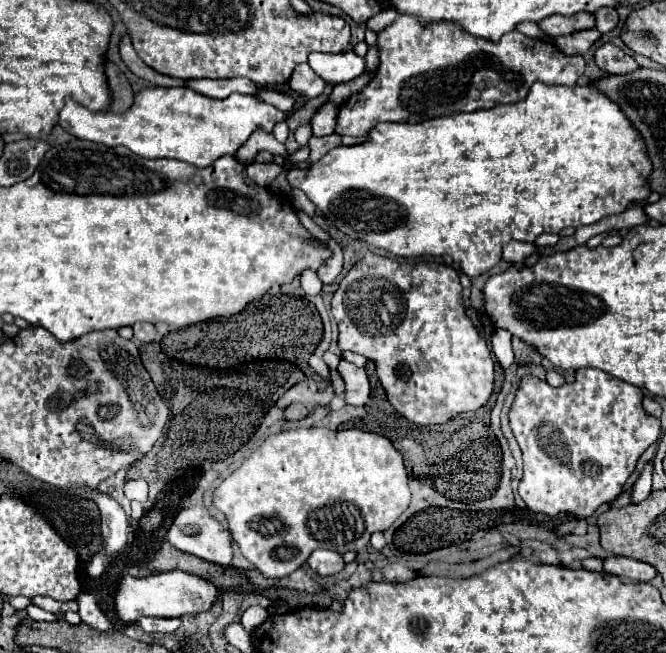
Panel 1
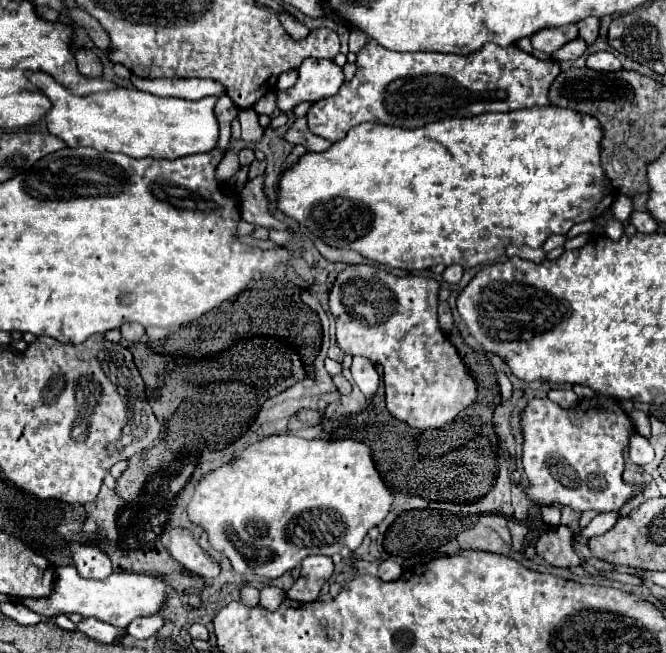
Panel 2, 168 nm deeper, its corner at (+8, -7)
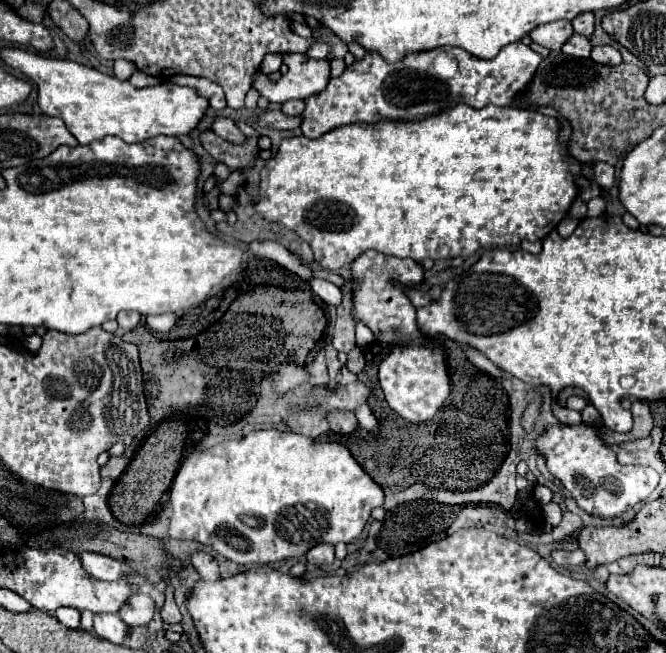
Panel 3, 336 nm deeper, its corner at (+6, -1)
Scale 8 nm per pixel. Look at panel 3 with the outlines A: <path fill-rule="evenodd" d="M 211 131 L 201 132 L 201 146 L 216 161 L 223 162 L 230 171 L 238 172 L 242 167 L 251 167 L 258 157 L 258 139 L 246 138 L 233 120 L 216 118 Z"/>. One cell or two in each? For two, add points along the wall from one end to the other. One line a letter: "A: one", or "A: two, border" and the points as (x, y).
A: two, border (211, 131), (233, 143), (243, 143), (247, 138)

